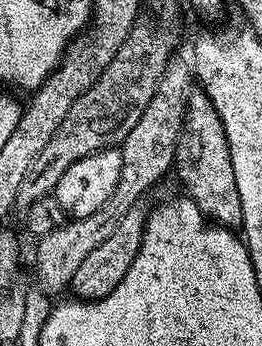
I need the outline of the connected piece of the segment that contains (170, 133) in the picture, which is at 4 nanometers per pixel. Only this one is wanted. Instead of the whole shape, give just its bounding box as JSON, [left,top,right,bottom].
[36,59,191,295]

